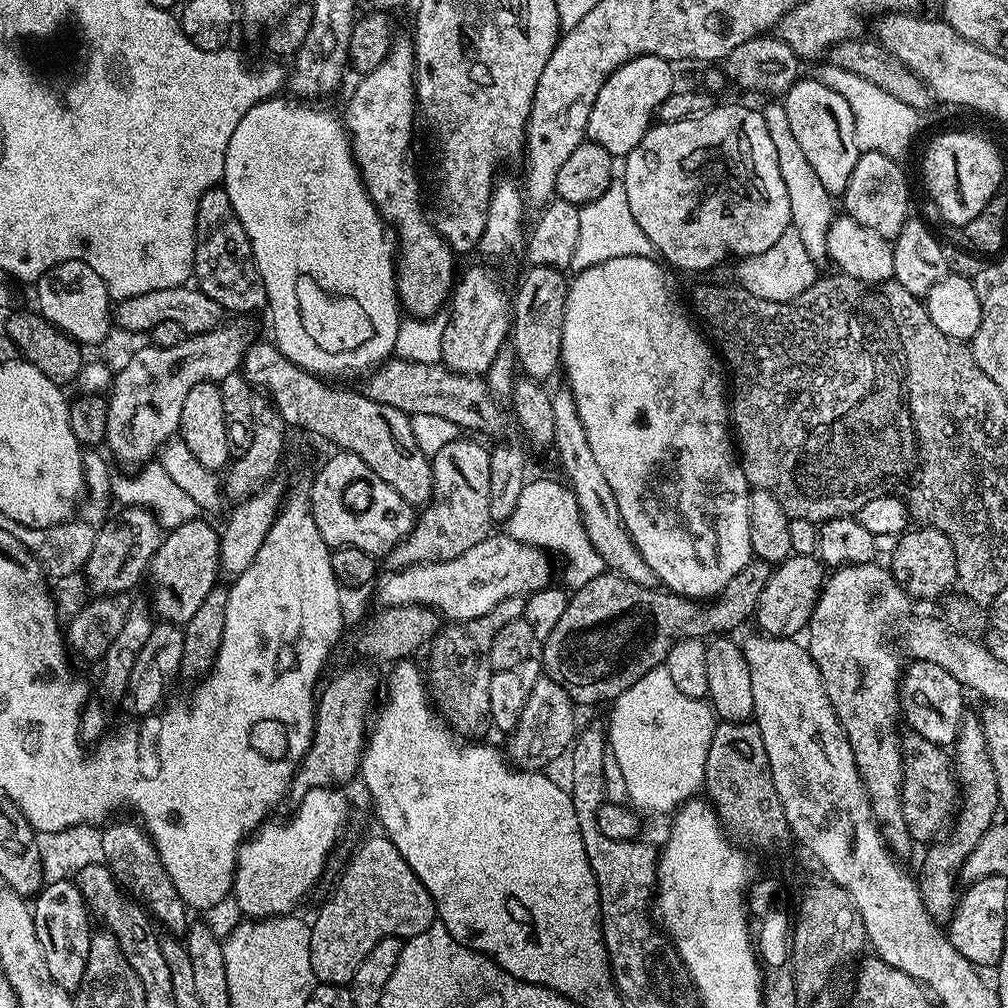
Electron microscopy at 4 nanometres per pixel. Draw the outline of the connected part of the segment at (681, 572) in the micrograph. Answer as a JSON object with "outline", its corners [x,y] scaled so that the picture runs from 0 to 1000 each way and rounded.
{"outline":[[[647,254],[605,256],[605,260],[597,260],[593,264],[585,264],[584,266],[572,269],[570,273],[571,279],[567,278],[566,281],[563,282],[563,295],[561,300],[561,321],[558,323],[556,355],[558,358],[558,369],[563,372],[562,385],[567,389],[569,399],[572,401],[573,413],[576,415],[577,421],[580,424],[582,438],[585,438],[586,449],[589,450],[590,457],[593,458],[598,473],[604,478],[605,485],[609,488],[609,494],[612,495],[613,506],[616,508],[616,518],[619,520],[620,526],[623,528],[625,535],[635,548],[637,554],[641,556],[641,561],[645,562],[645,565],[648,566],[650,574],[654,576],[662,586],[671,587],[674,591],[682,591],[684,595],[698,597],[703,593],[709,593],[712,588],[722,580],[724,573],[728,573],[728,569],[732,569],[732,565],[736,565],[736,562],[740,562],[748,554],[746,543],[744,542],[744,504],[742,502],[744,481],[741,474],[738,473],[738,467],[735,466],[734,457],[731,449],[728,447],[728,433],[724,428],[724,397],[720,392],[719,370],[716,368],[715,364],[707,360],[707,355],[703,352],[703,344],[701,343],[700,336],[696,332],[695,326],[685,316],[681,306],[681,311],[679,311],[679,306],[675,303],[675,294],[671,291],[671,278],[667,275],[670,273],[668,273],[654,257],[648,256]]]}

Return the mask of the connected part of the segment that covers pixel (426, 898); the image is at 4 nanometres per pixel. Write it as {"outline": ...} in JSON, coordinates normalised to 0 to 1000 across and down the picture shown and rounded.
{"outline":[[[380,827],[369,829],[361,833],[353,841],[353,846],[345,853],[329,890],[317,901],[313,914],[309,914],[308,920],[308,958],[310,967],[318,976],[339,976],[348,977],[351,970],[351,962],[371,942],[371,938],[379,935],[384,929],[395,929],[404,931],[419,927],[434,912],[433,900],[415,867],[407,863],[403,851],[395,847],[391,835],[387,835]]]}

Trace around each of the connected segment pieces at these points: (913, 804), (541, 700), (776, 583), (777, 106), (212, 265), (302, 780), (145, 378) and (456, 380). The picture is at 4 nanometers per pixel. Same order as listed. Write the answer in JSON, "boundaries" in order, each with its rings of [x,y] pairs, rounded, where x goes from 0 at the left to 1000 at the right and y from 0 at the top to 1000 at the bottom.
{"boundaries":[[[[904,724],[894,729],[893,747],[897,769],[895,809],[899,811],[899,823],[903,823],[906,834],[928,834],[943,818],[950,805],[950,779],[941,747],[934,739],[923,736],[923,732],[915,732],[915,728]]],[[[536,670],[522,692],[522,700],[512,717],[512,723],[506,727],[505,734],[508,735],[502,741],[503,753],[522,766],[543,763],[543,758],[551,750],[559,746],[561,749],[567,741],[573,725],[570,704],[569,695],[563,691],[562,685],[558,685],[558,681],[554,681],[554,677],[550,677],[544,670]]],[[[785,551],[781,556],[767,563],[764,573],[760,577],[760,585],[756,585],[756,593],[752,593],[748,619],[759,631],[776,631],[790,633],[801,624],[802,615],[806,612],[808,601],[817,582],[819,563],[809,551]]],[[[762,101],[756,107],[758,124],[764,133],[764,141],[768,141],[768,149],[772,152],[772,173],[776,173],[776,181],[780,185],[780,193],[784,196],[785,225],[796,236],[800,244],[800,252],[811,260],[822,257],[820,250],[820,230],[827,217],[825,200],[827,194],[819,190],[813,177],[808,173],[807,166],[801,161],[799,152],[792,145],[788,133],[784,129],[784,121],[780,118],[777,102]]],[[[221,186],[210,187],[196,200],[196,212],[194,213],[194,247],[192,248],[192,260],[190,261],[190,274],[193,285],[203,290],[212,300],[216,300],[219,307],[230,309],[230,312],[254,312],[266,301],[264,284],[254,267],[254,261],[250,255],[250,242],[244,236],[244,228],[240,228],[240,220],[232,212],[232,204],[228,204],[228,196],[222,191]]],[[[357,657],[354,663],[343,664],[322,683],[320,680],[313,695],[313,722],[310,726],[310,739],[306,741],[306,747],[299,754],[292,771],[293,777],[299,778],[299,783],[341,780],[348,770],[356,767],[357,753],[361,750],[361,739],[367,725],[367,711],[374,697],[373,667],[369,663],[372,662]]],[[[230,315],[230,318],[219,320],[217,325],[208,327],[207,329],[195,329],[188,332],[184,337],[181,338],[177,343],[169,343],[168,345],[153,345],[150,343],[144,343],[139,345],[123,362],[114,370],[113,376],[110,380],[109,388],[106,390],[105,396],[107,399],[107,414],[105,415],[105,444],[109,449],[111,447],[110,455],[112,457],[120,456],[123,460],[139,460],[135,462],[143,462],[147,455],[154,453],[159,448],[161,443],[167,437],[172,436],[178,430],[179,427],[179,416],[181,415],[181,399],[185,399],[185,391],[188,391],[188,387],[192,383],[197,381],[205,381],[207,379],[216,379],[220,375],[224,375],[224,371],[235,368],[239,364],[242,358],[242,352],[246,349],[246,342],[251,340],[255,336],[254,333],[254,321],[250,315]]],[[[386,355],[368,366],[363,376],[365,378],[359,382],[362,393],[371,399],[379,399],[379,403],[391,403],[391,407],[399,407],[407,415],[415,411],[431,411],[431,415],[442,415],[442,419],[450,419],[450,423],[461,430],[477,434],[496,433],[503,427],[504,417],[506,421],[505,410],[496,406],[497,398],[488,392],[483,376],[448,369],[437,359],[420,361]]]]}

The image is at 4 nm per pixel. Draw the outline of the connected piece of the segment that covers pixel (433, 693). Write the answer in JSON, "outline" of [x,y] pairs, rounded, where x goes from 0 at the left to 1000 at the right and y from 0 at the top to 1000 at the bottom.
{"outline":[[[507,591],[498,593],[486,609],[478,613],[458,615],[438,622],[424,640],[425,663],[423,659],[423,678],[427,693],[439,717],[457,732],[476,732],[486,722],[486,673],[489,665],[486,661],[486,641],[490,629],[498,625],[502,617],[510,617],[520,610],[521,592]]]}

